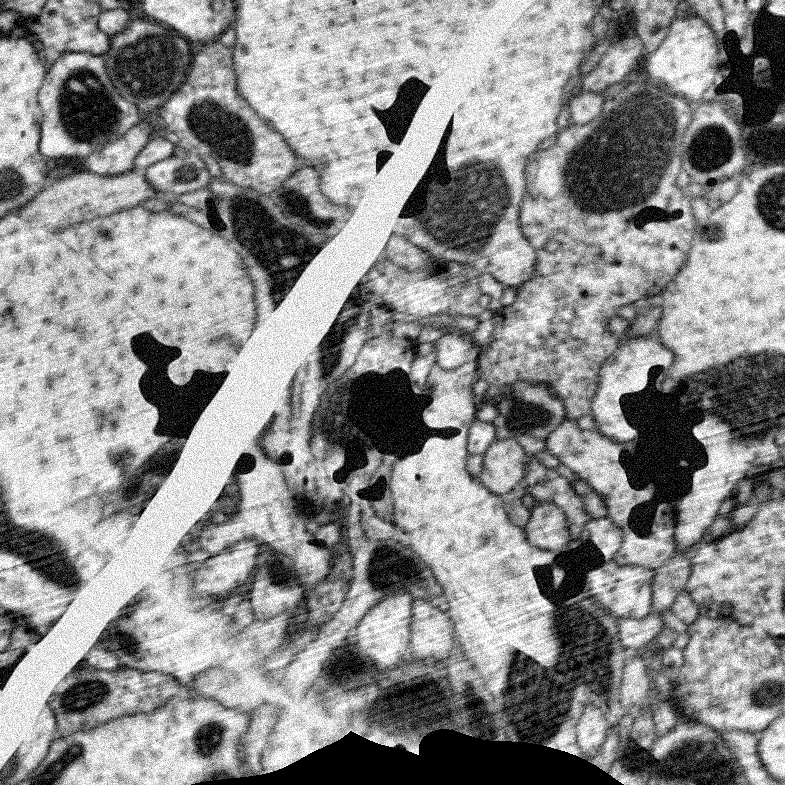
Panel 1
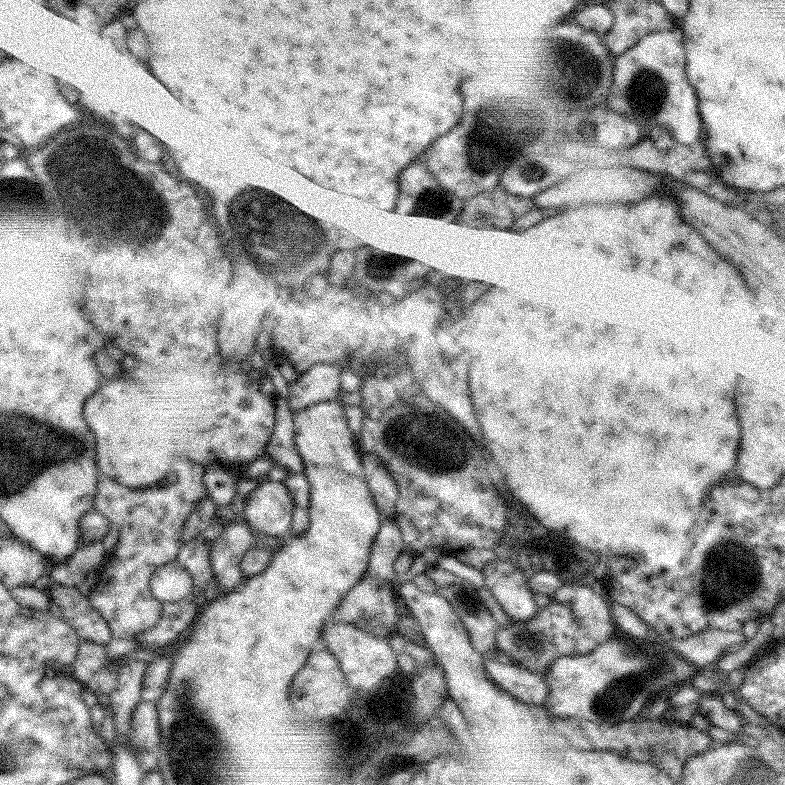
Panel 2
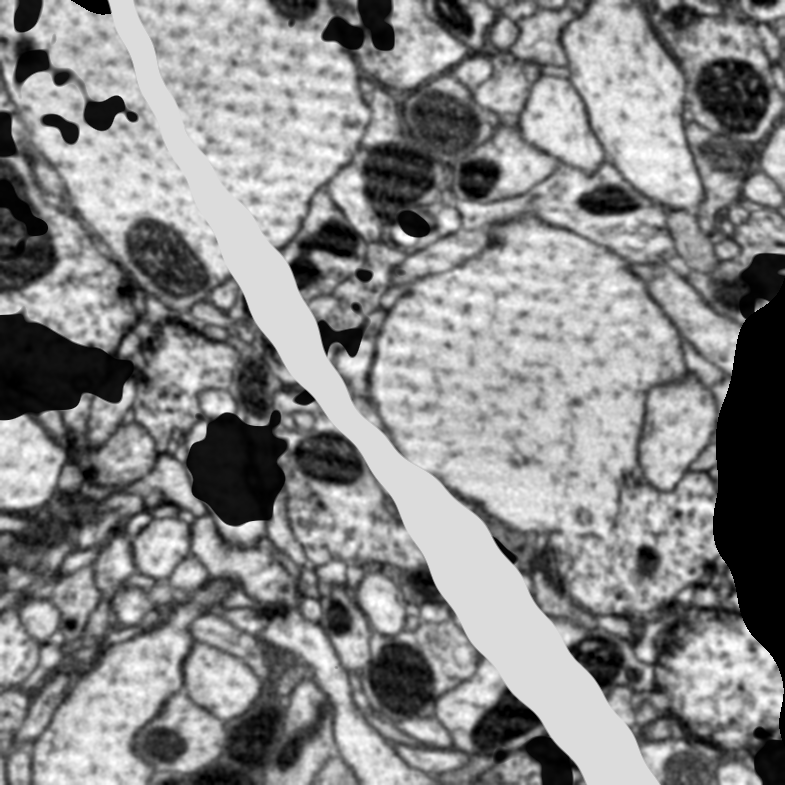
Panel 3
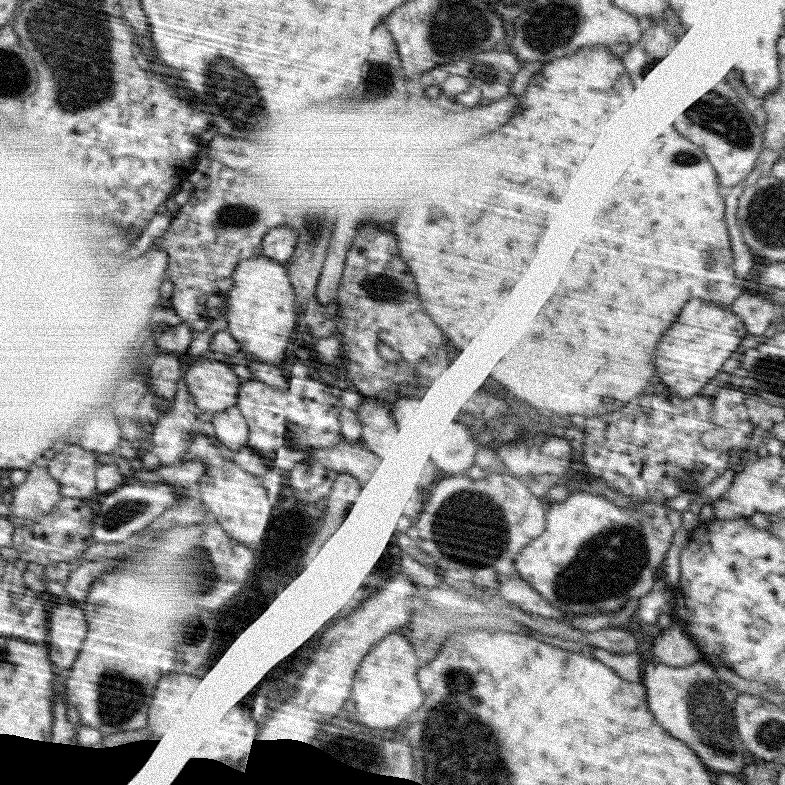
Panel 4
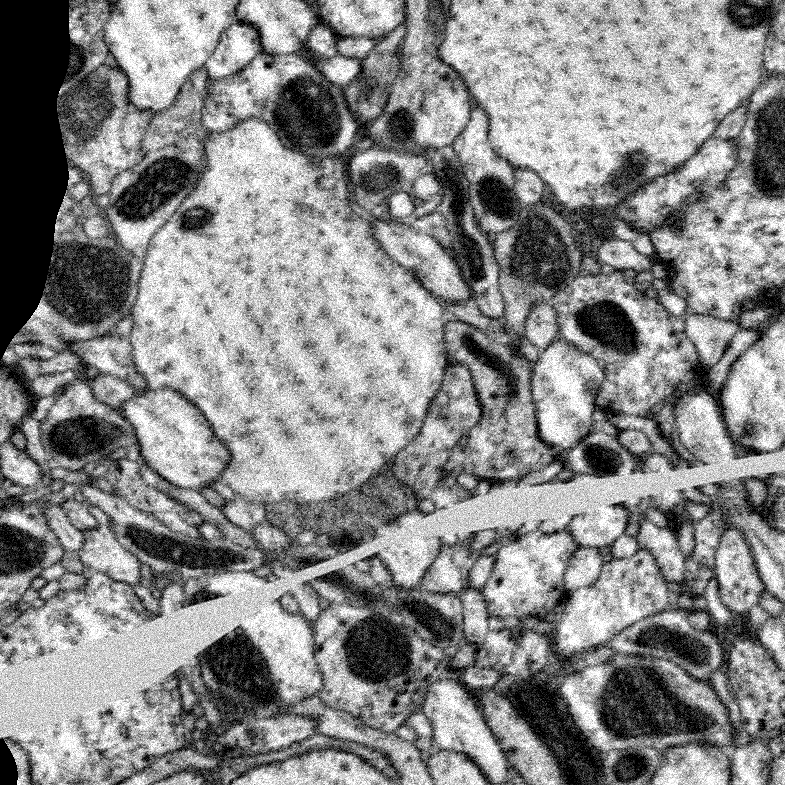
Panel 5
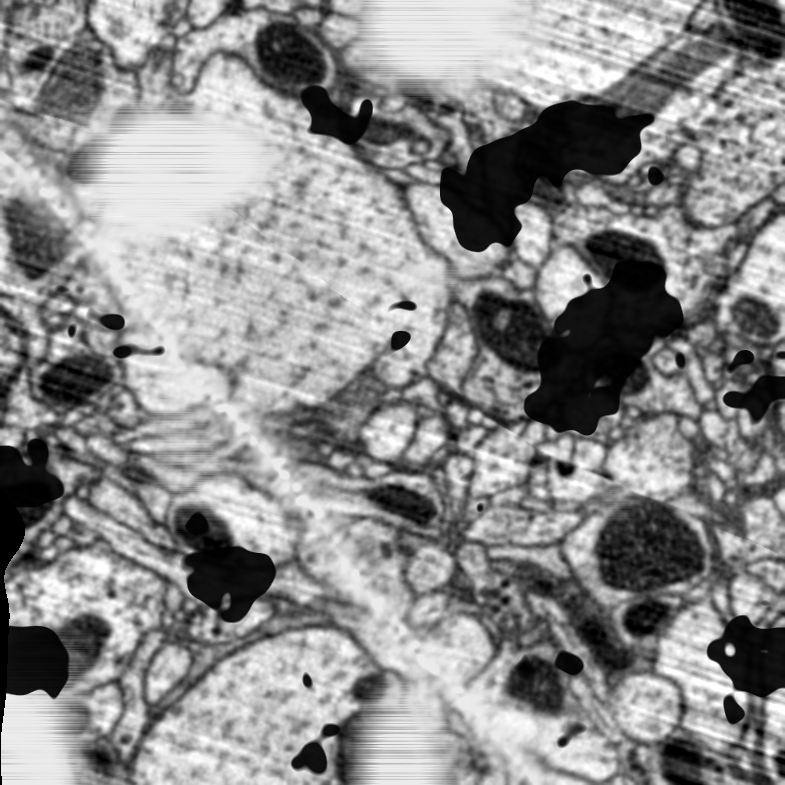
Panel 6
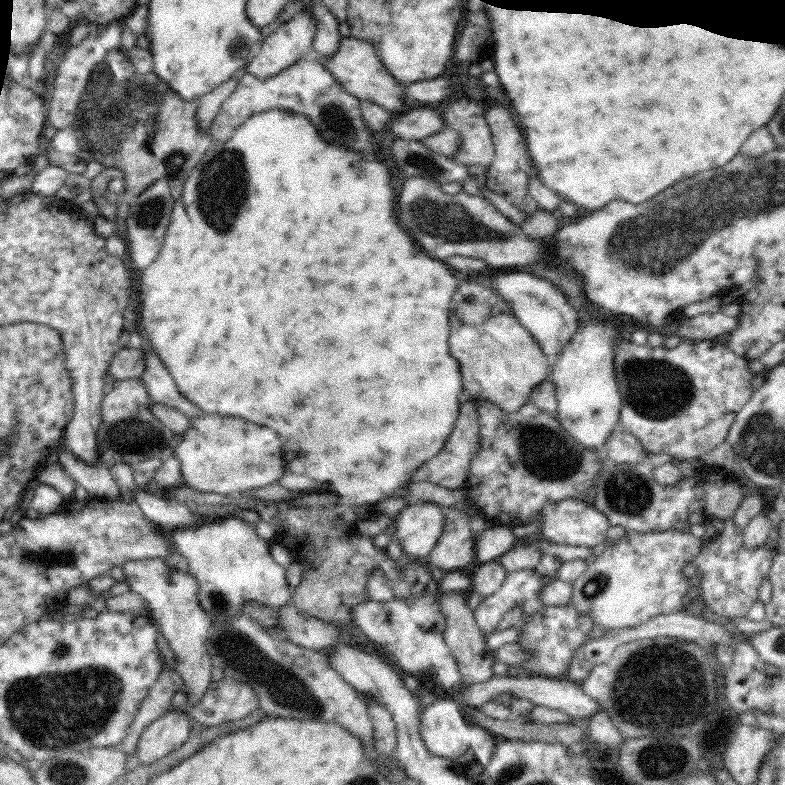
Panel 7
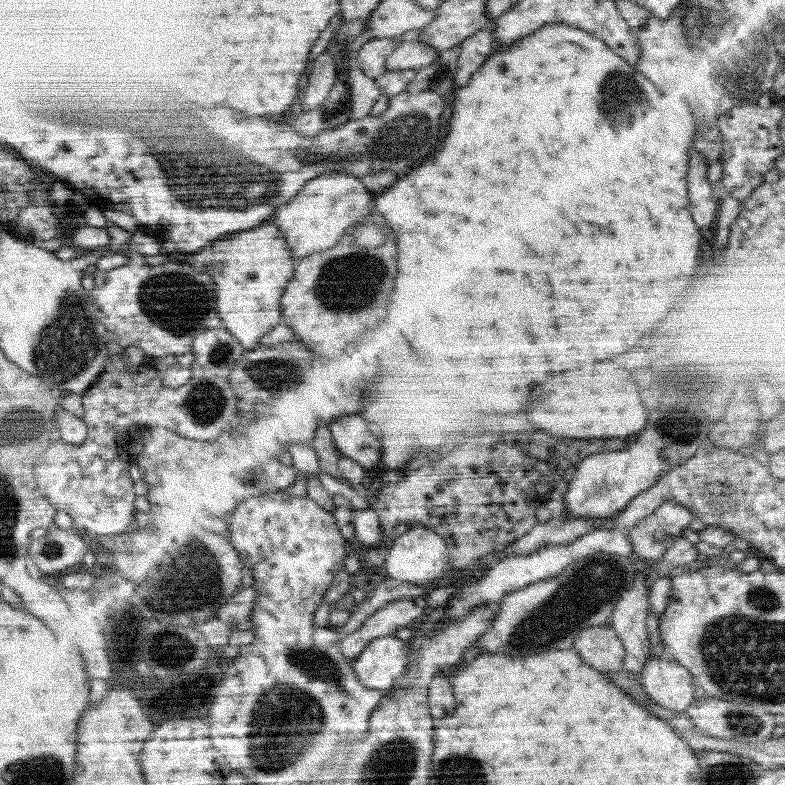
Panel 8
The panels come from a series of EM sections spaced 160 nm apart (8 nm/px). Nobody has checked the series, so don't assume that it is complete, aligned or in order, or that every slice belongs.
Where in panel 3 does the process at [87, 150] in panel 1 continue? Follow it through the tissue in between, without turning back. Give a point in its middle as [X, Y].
[554, 119]

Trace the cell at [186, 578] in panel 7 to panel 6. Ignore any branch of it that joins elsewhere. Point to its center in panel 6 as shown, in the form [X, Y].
[108, 498]

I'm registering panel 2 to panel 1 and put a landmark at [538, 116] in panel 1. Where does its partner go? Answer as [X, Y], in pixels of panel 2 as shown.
[204, 166]

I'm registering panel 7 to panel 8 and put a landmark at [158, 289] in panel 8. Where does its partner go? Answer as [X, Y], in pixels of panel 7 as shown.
[694, 370]

